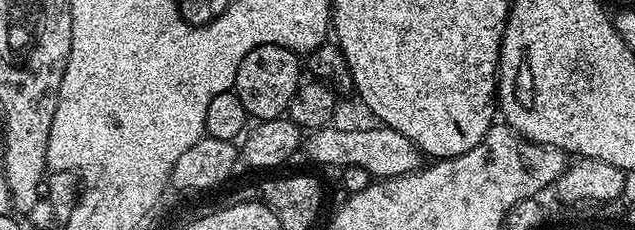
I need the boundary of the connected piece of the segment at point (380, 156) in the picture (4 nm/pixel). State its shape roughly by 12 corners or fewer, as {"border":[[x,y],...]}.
{"border":[[384,126],[310,131],[304,155],[370,177],[411,174],[423,154]]}

